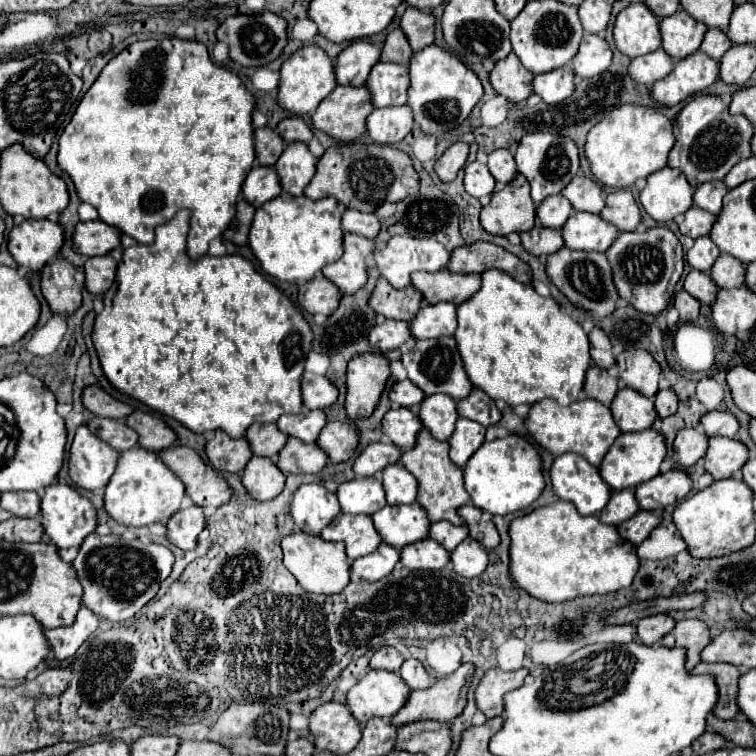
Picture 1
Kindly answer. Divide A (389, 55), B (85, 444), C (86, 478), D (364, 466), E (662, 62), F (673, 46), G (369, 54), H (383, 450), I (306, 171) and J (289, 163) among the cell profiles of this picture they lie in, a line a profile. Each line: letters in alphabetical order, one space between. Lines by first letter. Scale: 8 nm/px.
A
B C
D H
E
F
G
I J

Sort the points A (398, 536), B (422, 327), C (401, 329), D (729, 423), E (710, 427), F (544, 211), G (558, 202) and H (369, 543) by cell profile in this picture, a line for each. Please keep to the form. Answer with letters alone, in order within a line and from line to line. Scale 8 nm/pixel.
A
B
C
D E
F G
H

